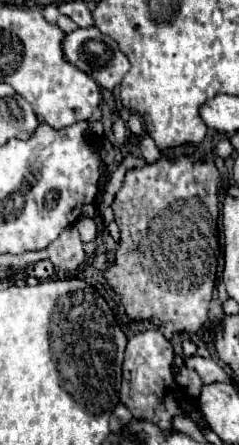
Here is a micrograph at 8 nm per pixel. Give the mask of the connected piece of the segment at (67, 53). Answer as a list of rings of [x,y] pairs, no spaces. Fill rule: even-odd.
[[[96,27],[76,29],[76,31],[68,33],[66,39],[64,39],[64,57],[72,65],[82,69],[86,75],[94,77],[94,81],[104,89],[114,89],[130,69],[130,61],[118,49],[118,43],[112,37],[100,33],[100,29],[96,29]]]

